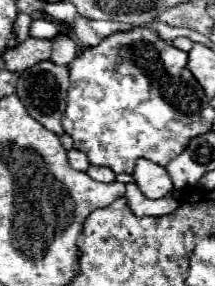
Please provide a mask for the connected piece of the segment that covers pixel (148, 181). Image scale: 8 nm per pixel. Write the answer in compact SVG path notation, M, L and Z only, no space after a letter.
M140 158L136 162L136 168L134 168L132 176L134 176L138 188L148 198L164 198L166 194L170 194L174 190L166 168L158 166L158 164L154 164L154 162L146 160L146 158Z

